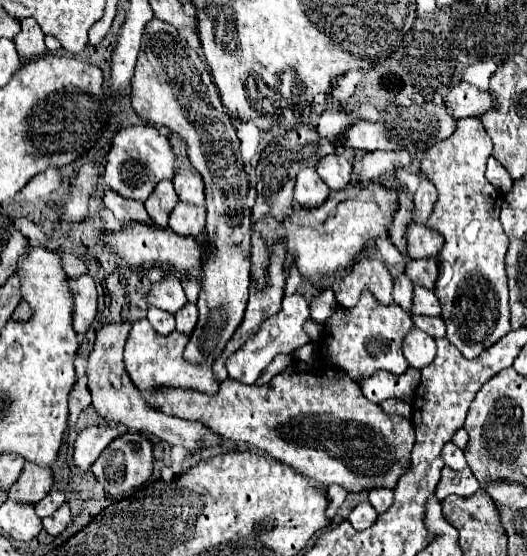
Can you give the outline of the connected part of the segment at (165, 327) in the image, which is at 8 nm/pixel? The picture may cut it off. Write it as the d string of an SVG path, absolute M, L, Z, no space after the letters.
M154 306L148 308L148 322L154 326L154 330L158 334L164 334L164 336L174 330L174 316L164 310L158 310Z

